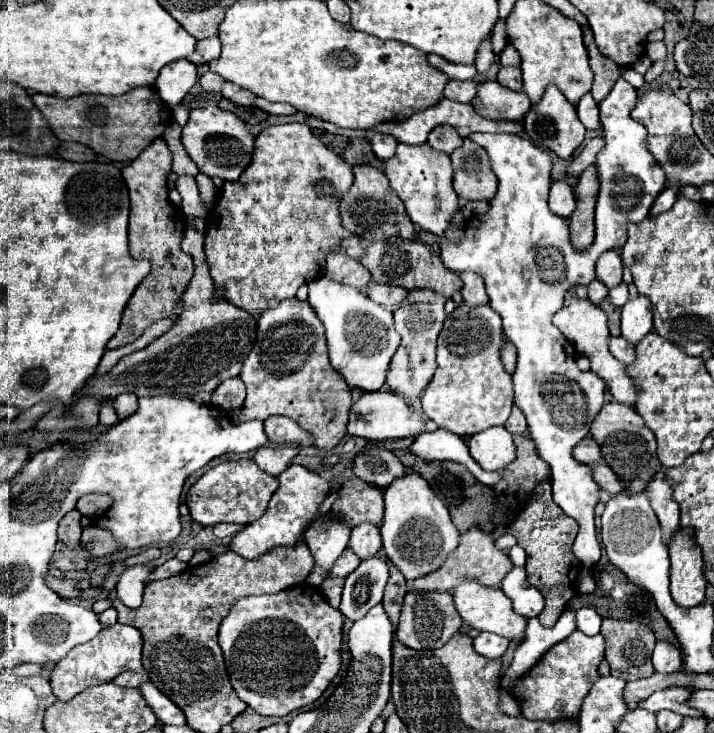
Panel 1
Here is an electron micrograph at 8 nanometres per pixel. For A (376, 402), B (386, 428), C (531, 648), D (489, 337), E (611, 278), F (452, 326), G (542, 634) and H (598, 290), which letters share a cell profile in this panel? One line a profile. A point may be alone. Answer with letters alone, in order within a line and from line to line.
A B
C G
D F
E
H

